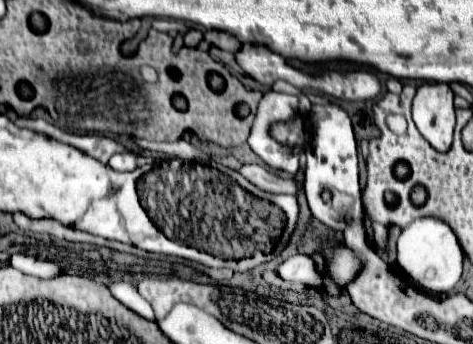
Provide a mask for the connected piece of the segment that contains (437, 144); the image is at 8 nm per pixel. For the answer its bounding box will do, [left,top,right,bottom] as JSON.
[413,83,455,153]

